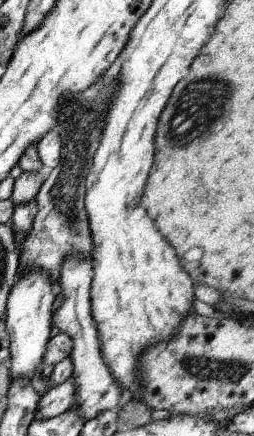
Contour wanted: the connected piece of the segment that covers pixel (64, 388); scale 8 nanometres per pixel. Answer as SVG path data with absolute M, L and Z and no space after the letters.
M71 376L63 384L48 390L38 400L34 420L52 419L71 409L74 403L75 387L75 379Z

